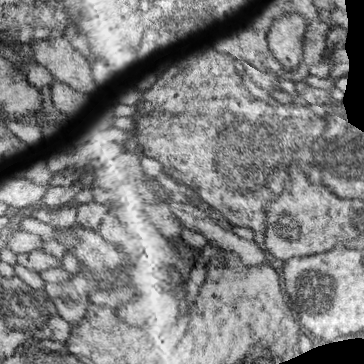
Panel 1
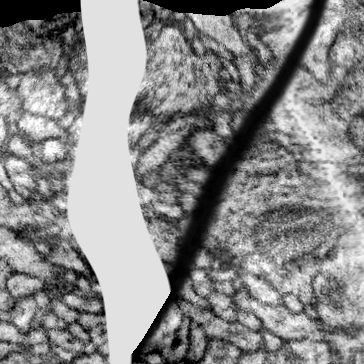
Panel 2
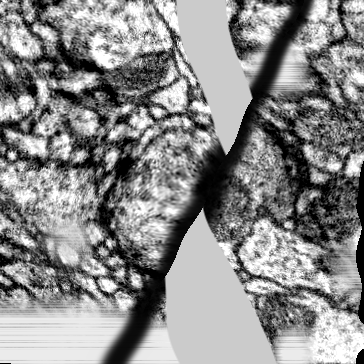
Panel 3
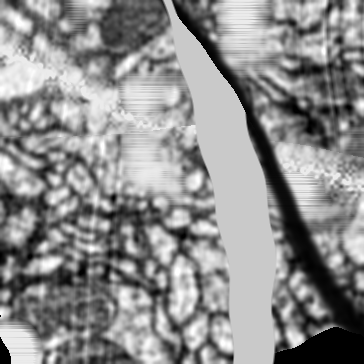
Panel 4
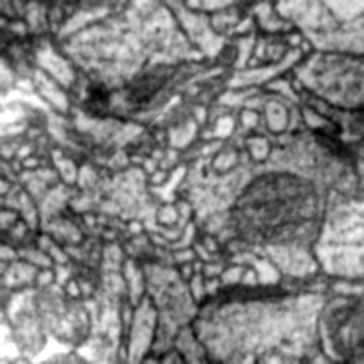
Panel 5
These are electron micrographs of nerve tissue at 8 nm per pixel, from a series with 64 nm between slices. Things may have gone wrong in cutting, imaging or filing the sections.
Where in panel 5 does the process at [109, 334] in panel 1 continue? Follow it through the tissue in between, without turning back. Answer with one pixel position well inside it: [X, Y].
[101, 349]

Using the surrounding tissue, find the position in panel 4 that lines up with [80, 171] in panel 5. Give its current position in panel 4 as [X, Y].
[92, 118]

